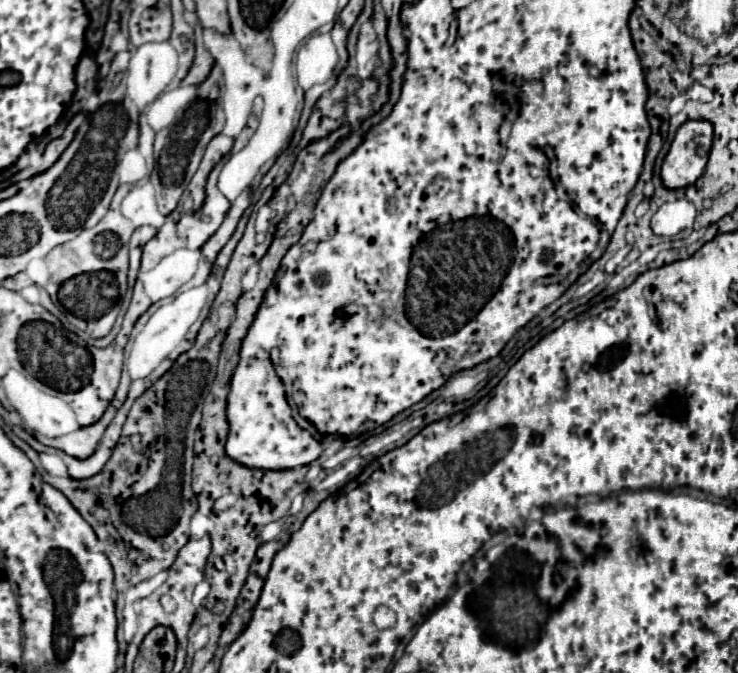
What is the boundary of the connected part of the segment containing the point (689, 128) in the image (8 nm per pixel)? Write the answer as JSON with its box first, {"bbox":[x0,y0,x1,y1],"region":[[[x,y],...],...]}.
{"bbox":[662,120,714,188],"region":[[[708,120],[684,122],[670,146],[668,156],[662,164],[662,182],[668,188],[684,188],[694,184],[710,154],[714,140],[714,126]]]}

